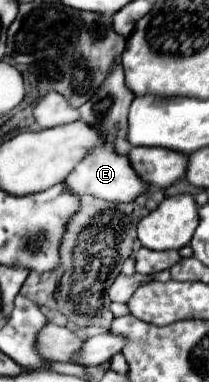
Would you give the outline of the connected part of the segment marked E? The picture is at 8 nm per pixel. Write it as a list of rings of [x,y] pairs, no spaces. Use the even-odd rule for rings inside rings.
[[[96,146],[88,150],[88,154],[78,162],[78,166],[66,176],[64,184],[68,190],[72,190],[78,196],[92,194],[96,198],[110,200],[110,202],[130,202],[148,190],[146,184],[134,174],[128,156],[118,156],[114,154],[114,150],[108,150],[106,146]]]

